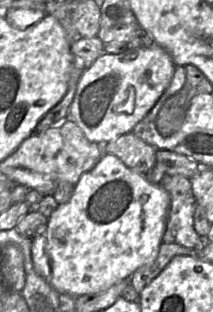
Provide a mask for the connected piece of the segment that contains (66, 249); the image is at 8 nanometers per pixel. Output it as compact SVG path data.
M104 154L92 170L81 175L79 181L74 185L73 193L69 201L58 205L58 207L49 216L44 230L40 231L38 235L32 239L31 254L34 269L60 293L80 296L105 291L119 281L130 279L132 274L139 267L153 261L156 258L160 245L163 243L163 235L166 229L169 206L169 193L160 185L160 183L150 183L147 181L145 175L132 171L116 156Z

